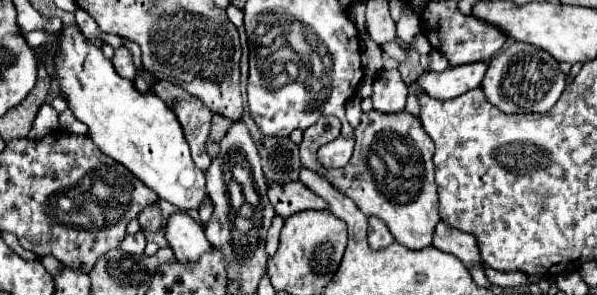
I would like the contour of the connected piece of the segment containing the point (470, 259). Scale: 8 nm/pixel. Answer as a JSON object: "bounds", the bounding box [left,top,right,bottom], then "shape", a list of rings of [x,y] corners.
{"bounds":[433,222,481,268],"shape":[[[439,222],[435,228],[433,246],[457,256],[467,268],[473,266],[473,262],[481,262],[481,256],[477,254],[477,240],[471,234],[451,228],[445,222]]]}

